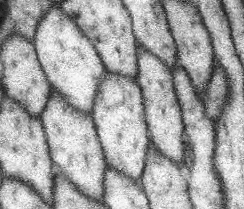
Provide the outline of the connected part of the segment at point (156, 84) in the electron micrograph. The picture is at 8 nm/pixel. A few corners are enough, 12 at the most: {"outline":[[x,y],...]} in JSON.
{"outline":[[137,43],[150,143],[183,165],[181,109],[167,65]]}

